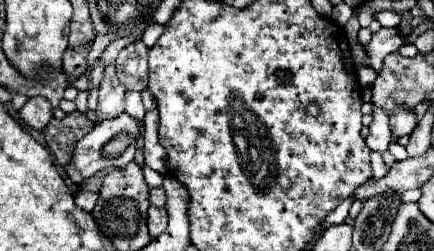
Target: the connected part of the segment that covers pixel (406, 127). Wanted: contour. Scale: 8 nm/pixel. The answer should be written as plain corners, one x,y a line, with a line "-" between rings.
397,111
391,119
389,119
389,125
391,125
391,133
393,137
403,137
403,135
411,135
411,131
415,129
415,113
409,113
409,111

